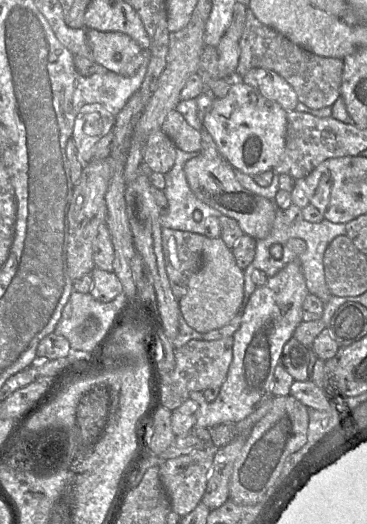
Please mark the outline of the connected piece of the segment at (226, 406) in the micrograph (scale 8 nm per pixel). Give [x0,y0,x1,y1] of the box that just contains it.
[189,261,309,427]

